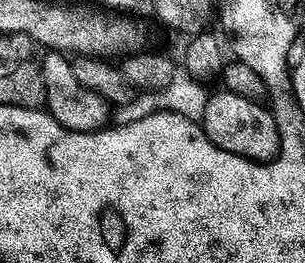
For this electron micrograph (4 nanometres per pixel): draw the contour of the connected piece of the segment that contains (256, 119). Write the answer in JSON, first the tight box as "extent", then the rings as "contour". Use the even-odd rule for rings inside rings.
{"extent":[199,90,279,162],"contour":[[[218,90],[208,97],[206,109],[203,110],[199,123],[204,128],[207,138],[211,138],[211,142],[215,142],[218,149],[222,148],[231,154],[242,156],[244,160],[268,162],[278,159],[279,133],[270,109],[264,103],[239,98],[239,94]]]}

